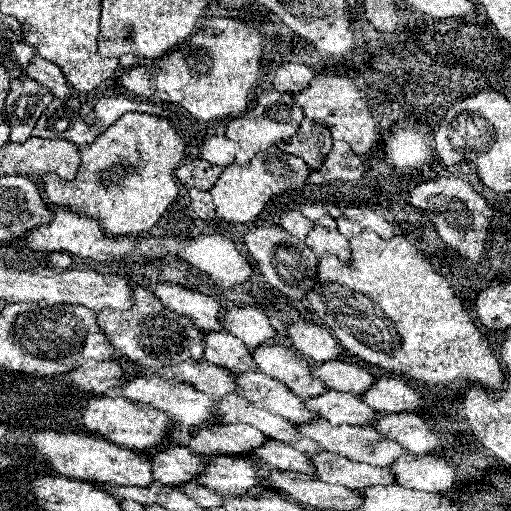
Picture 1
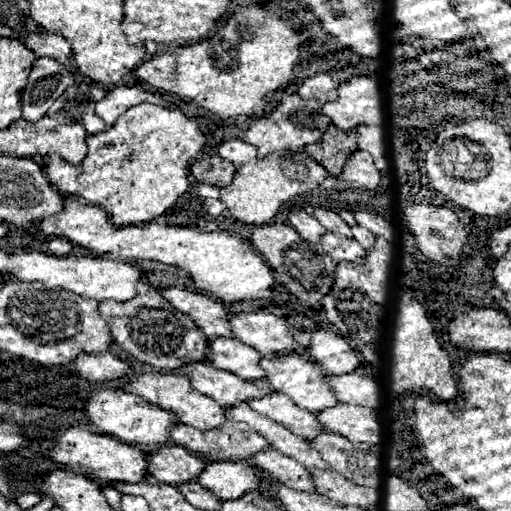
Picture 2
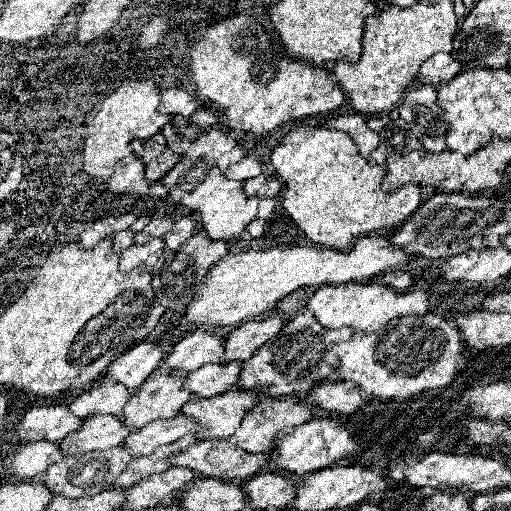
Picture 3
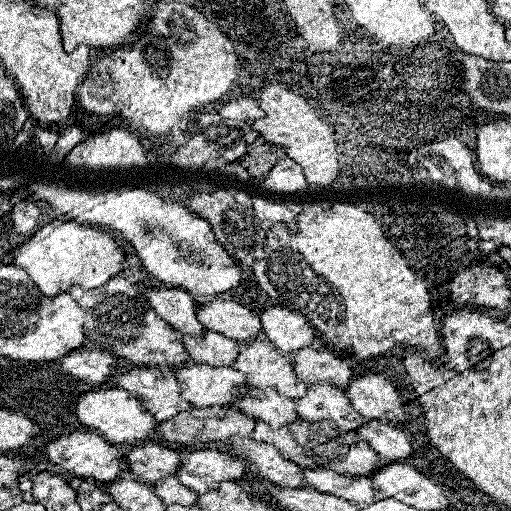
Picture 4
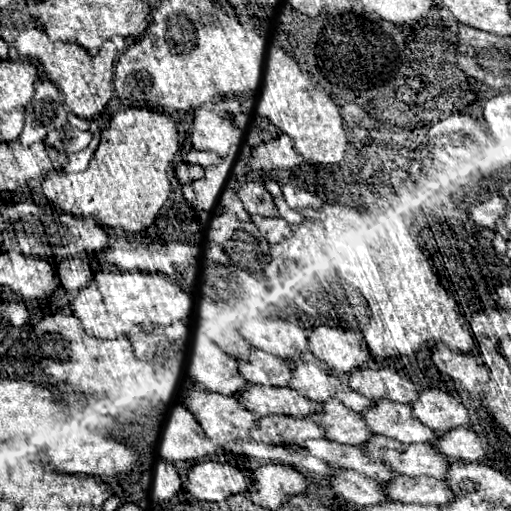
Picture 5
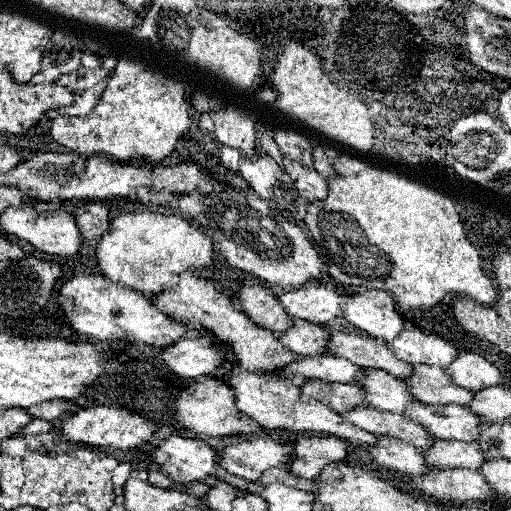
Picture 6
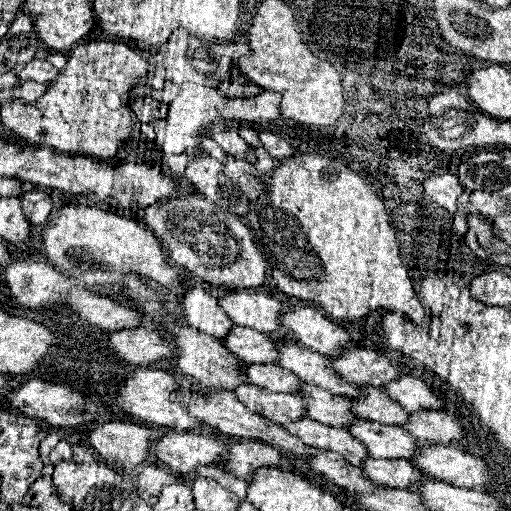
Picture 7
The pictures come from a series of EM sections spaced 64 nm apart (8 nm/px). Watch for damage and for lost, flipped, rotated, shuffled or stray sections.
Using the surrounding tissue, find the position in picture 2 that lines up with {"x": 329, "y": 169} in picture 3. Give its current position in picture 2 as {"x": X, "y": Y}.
{"x": 142, "y": 144}

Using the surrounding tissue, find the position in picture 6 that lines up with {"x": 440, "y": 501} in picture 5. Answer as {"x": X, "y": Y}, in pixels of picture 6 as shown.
{"x": 464, "y": 461}

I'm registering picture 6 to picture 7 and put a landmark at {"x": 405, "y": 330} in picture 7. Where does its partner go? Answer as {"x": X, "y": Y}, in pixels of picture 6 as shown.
{"x": 471, "y": 310}

